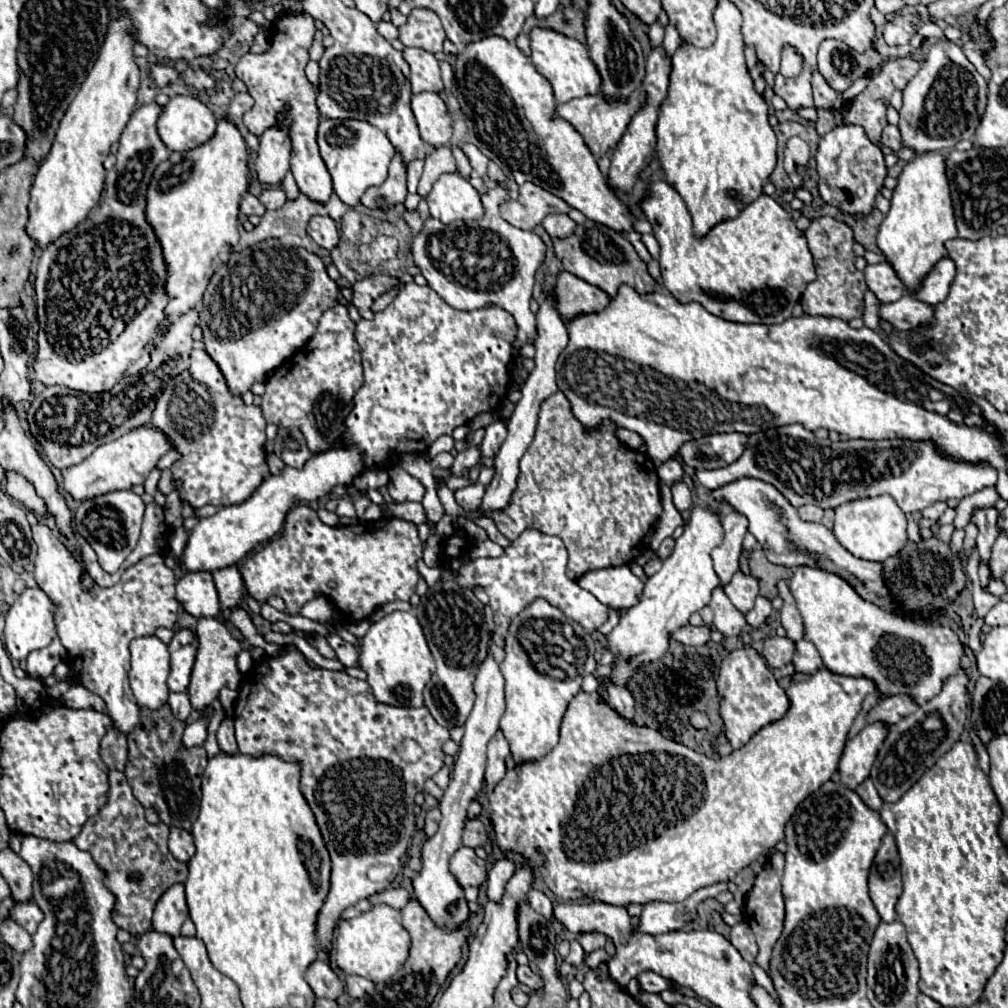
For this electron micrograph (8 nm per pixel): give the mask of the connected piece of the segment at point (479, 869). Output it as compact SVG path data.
M459 848L455 852L455 856L451 858L451 874L457 878L457 882L467 888L467 886L475 886L481 888L481 884L487 880L487 866L485 860L481 860L473 848Z

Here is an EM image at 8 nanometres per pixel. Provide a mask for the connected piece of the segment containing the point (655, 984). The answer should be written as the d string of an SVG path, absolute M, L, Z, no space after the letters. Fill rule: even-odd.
M643 972L637 976L641 988L645 992L663 992L663 990L673 990L673 982L671 980L665 980L661 978L659 974L655 972Z

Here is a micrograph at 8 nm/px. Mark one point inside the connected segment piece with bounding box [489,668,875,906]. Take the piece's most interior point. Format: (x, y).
(662, 842)

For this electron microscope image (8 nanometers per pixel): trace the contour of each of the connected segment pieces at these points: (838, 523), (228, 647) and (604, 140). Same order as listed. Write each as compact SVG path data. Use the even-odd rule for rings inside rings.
M877 496L865 500L853 500L835 510L835 538L857 558L871 562L885 562L899 554L907 544L907 518L891 496Z
M201 618L197 624L197 638L199 638L199 652L197 652L193 672L191 672L191 682L189 682L187 694L189 694L193 710L203 712L219 696L221 688L225 688L225 686L231 690L239 688L241 672L237 668L237 656L243 648L231 636L231 632L225 628L225 624L217 618Z
M641 82L639 90L635 90L635 94L629 94L627 98L609 98L607 100L601 94L587 94L581 98L573 98L565 104L559 104L557 114L577 128L577 132L585 138L585 144L589 146L595 160L599 160L611 148L617 148L627 126L631 124L631 118L641 110L643 102L645 102L645 90L643 90L643 82Z

